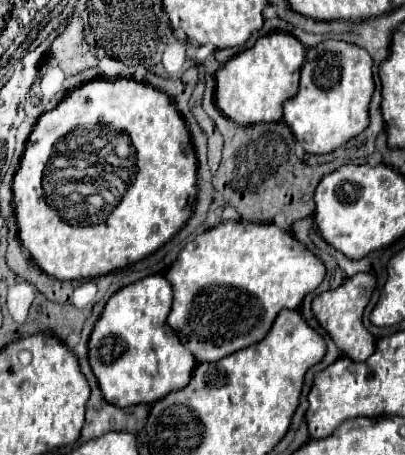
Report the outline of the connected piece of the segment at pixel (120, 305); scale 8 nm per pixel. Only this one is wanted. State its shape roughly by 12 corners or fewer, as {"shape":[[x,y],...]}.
{"shape":[[163,274],[121,288],[89,338],[109,404],[153,404],[197,360]]}

